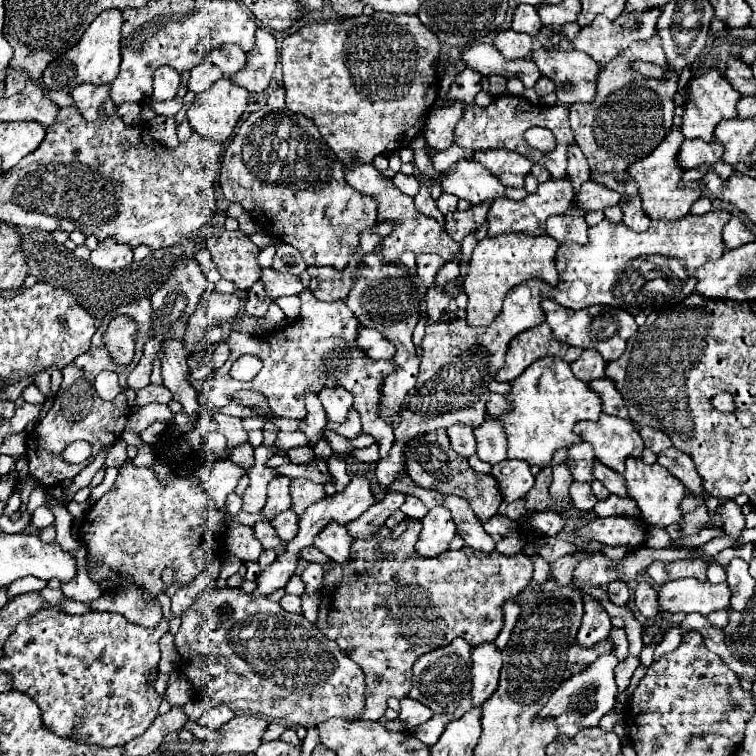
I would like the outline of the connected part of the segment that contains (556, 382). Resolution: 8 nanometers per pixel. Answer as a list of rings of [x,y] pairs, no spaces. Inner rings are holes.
[[[560,356],[540,358],[530,368],[526,368],[526,372],[518,376],[518,380],[512,380],[510,386],[512,388],[506,394],[506,400],[512,412],[508,408],[506,414],[498,416],[508,438],[508,458],[524,460],[538,468],[550,466],[554,450],[568,448],[582,440],[574,434],[576,422],[598,420],[602,412],[598,394],[594,394],[588,384],[574,376],[570,364]]]

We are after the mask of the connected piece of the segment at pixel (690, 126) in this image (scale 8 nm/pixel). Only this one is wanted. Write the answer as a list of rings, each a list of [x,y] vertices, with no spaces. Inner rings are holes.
[[[718,68],[704,70],[700,76],[694,76],[690,80],[688,102],[684,106],[684,118],[682,118],[680,132],[688,140],[700,138],[704,142],[712,142],[712,134],[714,134],[716,124],[720,120],[724,120],[724,118],[736,118],[736,102],[738,102],[738,98],[740,98],[740,94],[730,86],[726,76]]]

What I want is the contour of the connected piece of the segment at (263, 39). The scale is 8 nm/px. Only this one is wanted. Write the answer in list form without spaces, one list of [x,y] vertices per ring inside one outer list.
[[[258,28],[256,30],[256,44],[246,54],[246,68],[242,72],[236,72],[234,76],[228,76],[234,84],[246,88],[248,92],[264,92],[270,84],[270,78],[274,74],[276,64],[276,40],[270,36],[268,30]]]

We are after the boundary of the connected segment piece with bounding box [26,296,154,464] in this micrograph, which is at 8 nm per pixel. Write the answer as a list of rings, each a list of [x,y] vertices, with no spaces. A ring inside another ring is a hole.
[[[138,298],[134,302],[130,302],[126,305],[119,306],[115,310],[108,313],[102,320],[102,324],[97,328],[94,334],[91,346],[88,352],[84,352],[82,356],[78,356],[68,368],[62,370],[64,374],[64,380],[62,380],[62,386],[58,390],[58,394],[54,396],[54,406],[48,410],[48,414],[34,426],[34,430],[28,434],[28,452],[26,452],[26,458],[28,458],[28,464],[62,464],[64,460],[60,458],[60,452],[76,442],[76,440],[86,440],[90,442],[92,446],[92,458],[98,456],[98,452],[108,446],[108,444],[114,444],[116,440],[120,440],[120,434],[124,432],[124,426],[126,426],[126,420],[128,420],[128,414],[130,414],[130,406],[128,406],[128,400],[126,400],[126,388],[128,388],[128,376],[130,372],[136,368],[142,356],[142,350],[144,350],[144,344],[148,340],[154,338],[154,332],[150,332],[150,326],[152,324],[152,302],[150,298]],[[118,315],[127,315],[133,317],[138,326],[138,332],[136,334],[135,342],[135,355],[130,366],[118,366],[118,364],[112,364],[112,360],[106,346],[102,340],[103,334],[110,321]],[[102,370],[114,370],[118,372],[120,376],[120,386],[122,386],[122,392],[114,398],[114,402],[106,402],[102,400],[96,390],[94,390],[94,378],[102,372]]]

